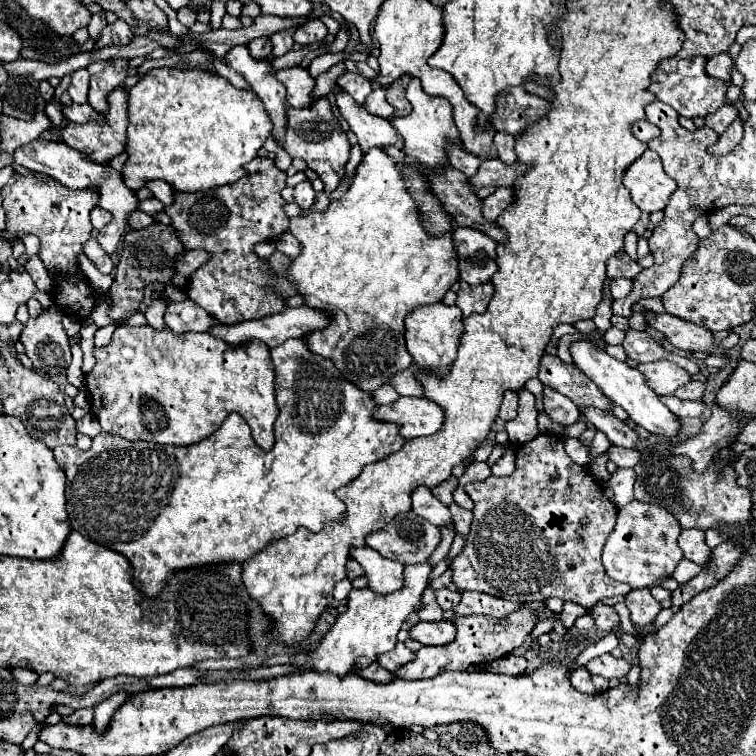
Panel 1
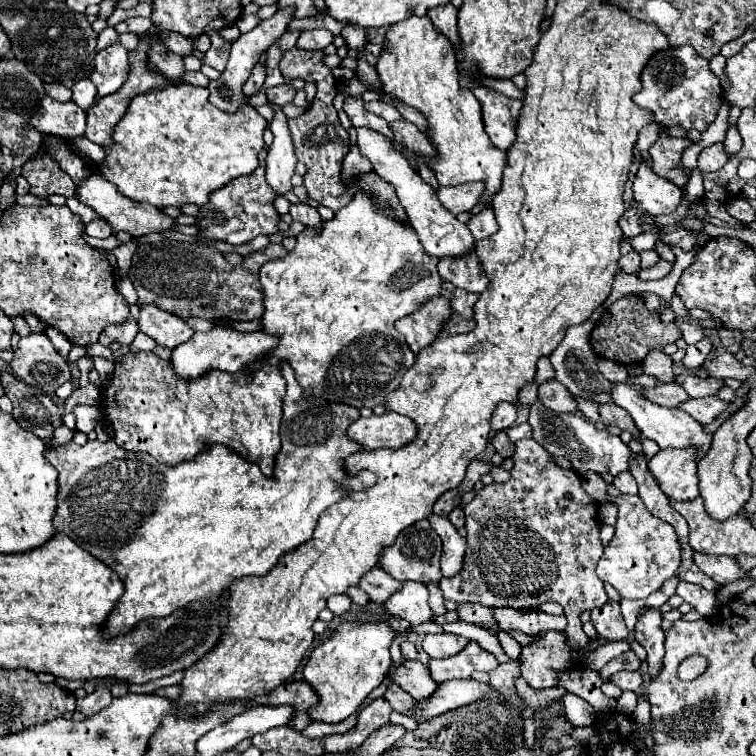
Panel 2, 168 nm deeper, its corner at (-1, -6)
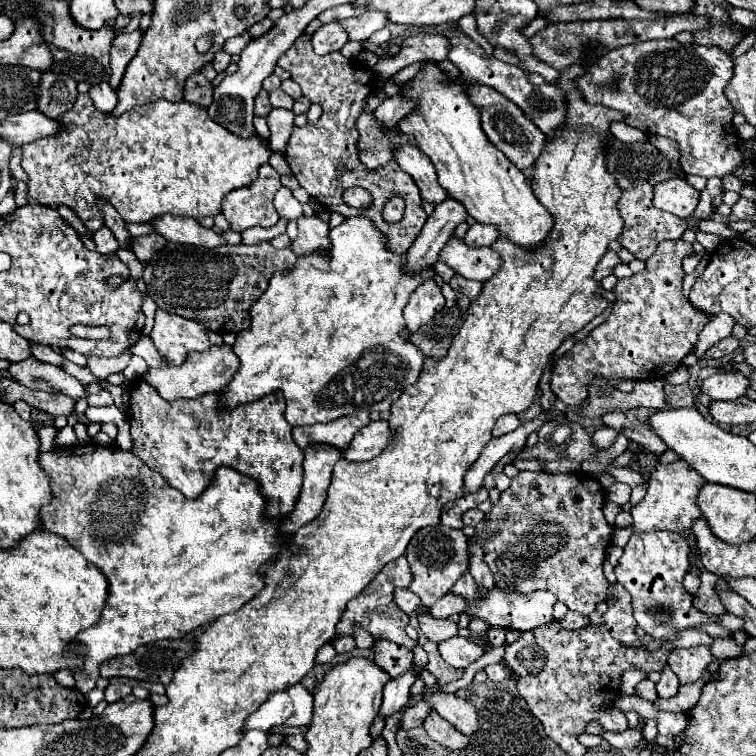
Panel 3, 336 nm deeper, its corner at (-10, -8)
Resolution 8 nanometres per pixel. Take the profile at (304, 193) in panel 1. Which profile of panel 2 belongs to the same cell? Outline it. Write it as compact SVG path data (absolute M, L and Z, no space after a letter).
M308 203L290 205L290 215L292 215L294 221L302 221L308 227L320 227L320 223L322 223L318 211L314 207L310 207Z

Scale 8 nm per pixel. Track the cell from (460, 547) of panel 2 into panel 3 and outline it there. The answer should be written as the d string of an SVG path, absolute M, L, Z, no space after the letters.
M465 573L453 587L451 587L453 595L459 595L467 601L465 607L465 615L481 619L485 623L489 623L489 627L503 627L503 629L515 629L515 631L529 631L533 627L539 627L543 623L553 621L553 605L557 603L555 595L551 595L551 591L533 591L533 593L517 593L517 591L505 591L505 589L489 589L487 593L481 593L477 589L475 579Z

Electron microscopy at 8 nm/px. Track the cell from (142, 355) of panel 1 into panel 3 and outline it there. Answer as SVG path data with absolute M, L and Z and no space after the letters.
M143 381L133 383L133 389L129 391L129 395L131 395L129 423L131 423L133 443L135 443L133 455L143 459L151 469L159 471L171 483L171 487L179 489L185 497L197 499L213 481L215 471L219 467L233 467L241 475L253 477L259 483L259 491L267 499L265 517L277 519L293 511L295 501L301 493L301 485L303 485L303 469L301 469L303 451L293 441L293 435L291 435L293 427L283 417L285 403L281 393L265 395L263 399L255 403L245 403L235 409L221 409L215 393L201 395L199 399L181 399L175 403L165 403L155 393L155 389Z

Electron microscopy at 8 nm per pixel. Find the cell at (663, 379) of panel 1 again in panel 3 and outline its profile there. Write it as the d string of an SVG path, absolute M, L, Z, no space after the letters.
M739 371L717 373L703 381L703 391L711 399L721 399L721 401L739 399L747 393L747 389L749 389L749 379Z

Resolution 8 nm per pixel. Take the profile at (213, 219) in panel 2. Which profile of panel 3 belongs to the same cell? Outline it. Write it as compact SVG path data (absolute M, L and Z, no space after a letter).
M263 163L259 167L259 177L243 189L235 189L223 199L223 215L231 223L233 231L245 231L249 227L273 227L279 215L273 207L273 195L281 187L279 173Z

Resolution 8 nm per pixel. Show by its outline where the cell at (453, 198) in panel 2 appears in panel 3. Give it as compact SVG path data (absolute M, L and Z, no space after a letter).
M455 199L439 203L433 215L423 225L423 231L417 235L415 243L407 251L405 273L417 275L435 265L439 259L441 247L449 241L455 227L467 219L467 211Z

